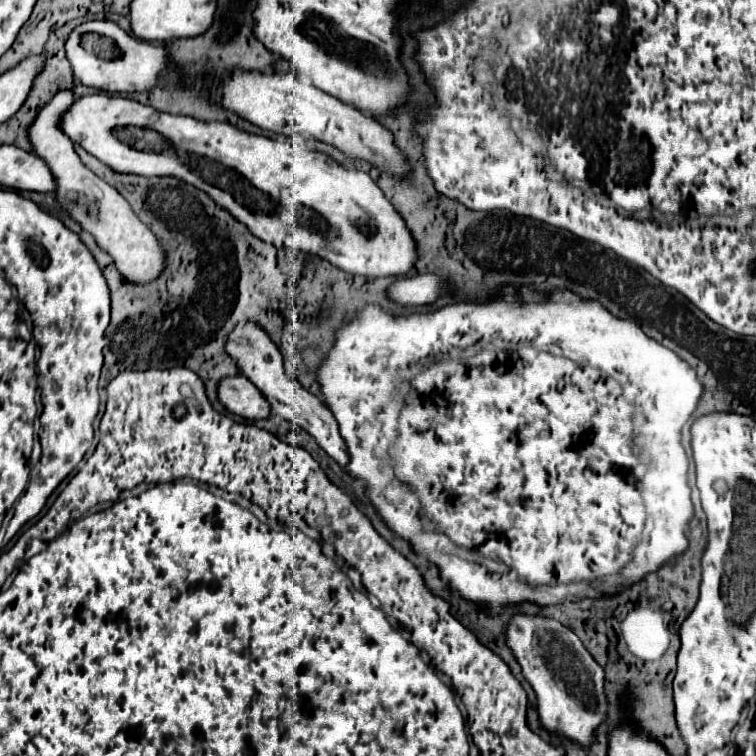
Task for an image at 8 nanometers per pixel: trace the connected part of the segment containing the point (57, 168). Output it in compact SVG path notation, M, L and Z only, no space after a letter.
M59 89L55 97L39 109L35 121L27 129L33 153L41 157L51 169L51 175L57 183L53 191L55 201L71 215L75 223L81 225L81 229L93 235L101 251L113 257L113 263L125 281L133 285L147 285L165 271L165 247L161 245L157 235L133 213L131 205L121 197L117 189L97 177L89 167L81 165L73 143L61 133L61 129L57 129L61 113L65 113L71 103L73 93L69 89Z

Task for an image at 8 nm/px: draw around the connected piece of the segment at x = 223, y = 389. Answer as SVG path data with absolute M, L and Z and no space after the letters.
M245 375L221 381L219 399L229 411L245 419L267 419L273 415L273 407L267 397Z

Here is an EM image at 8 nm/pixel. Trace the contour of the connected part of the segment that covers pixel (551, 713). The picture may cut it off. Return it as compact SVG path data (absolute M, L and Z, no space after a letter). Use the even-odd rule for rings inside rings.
M513 613L505 627L505 645L523 669L523 677L537 695L537 711L545 729L591 745L595 727L605 717L603 667L595 663L579 637L559 621L541 615Z

